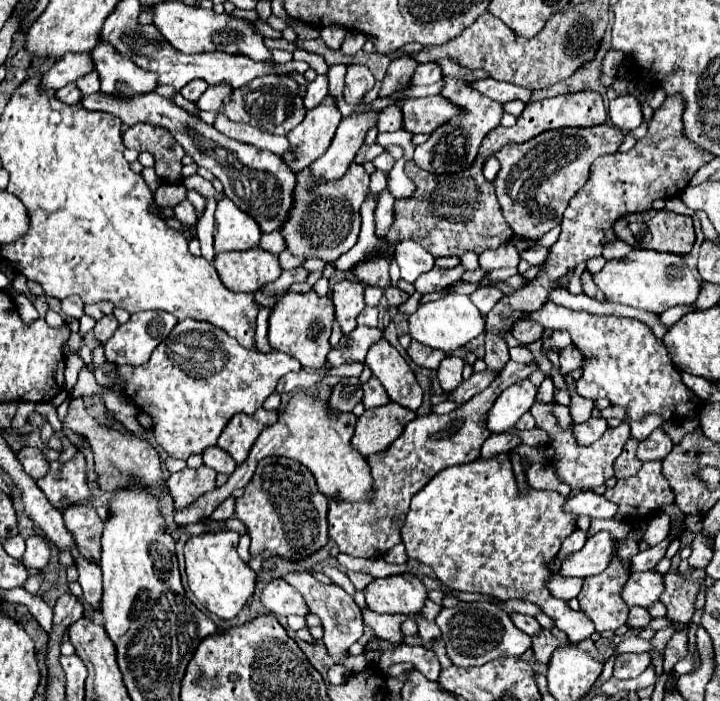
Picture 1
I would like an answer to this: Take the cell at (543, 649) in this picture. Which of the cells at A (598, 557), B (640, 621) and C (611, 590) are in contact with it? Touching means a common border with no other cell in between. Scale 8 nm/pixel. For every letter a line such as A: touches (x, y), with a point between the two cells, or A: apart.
A: apart
B: apart
C: apart

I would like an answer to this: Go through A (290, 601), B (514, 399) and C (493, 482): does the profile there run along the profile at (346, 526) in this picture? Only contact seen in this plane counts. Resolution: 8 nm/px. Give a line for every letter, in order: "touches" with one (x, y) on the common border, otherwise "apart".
A: apart
B: touches (495, 402)
C: touches (423, 488)

